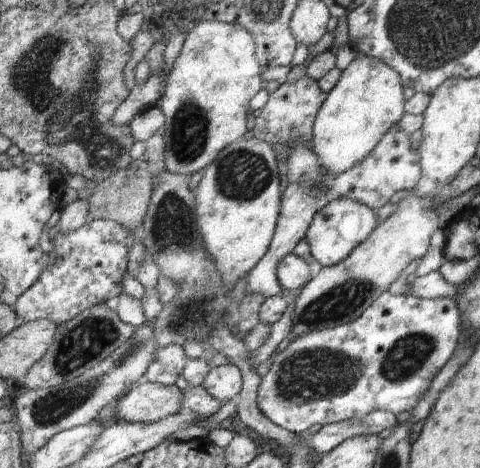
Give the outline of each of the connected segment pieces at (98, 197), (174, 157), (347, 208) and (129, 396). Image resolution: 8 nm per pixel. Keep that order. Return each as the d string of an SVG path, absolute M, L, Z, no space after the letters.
M143 157L131 161L127 168L118 170L97 184L97 188L90 193L89 202L91 216L95 219L111 219L126 226L130 231L142 226L146 220L148 208L152 199L155 180L149 163Z
M213 20L198 21L185 36L182 49L168 76L164 95L158 104L166 116L163 128L166 144L164 158L166 168L170 171L192 175L215 161L220 150L240 139L247 130L245 108L250 108L249 98L253 98L255 92L259 92L259 88L264 85L263 80L259 80L261 68L256 56L253 56L253 41L252 35L242 26Z
M340 198L328 202L311 219L305 239L309 252L322 267L330 267L341 262L358 244L361 244L377 224L375 211L358 202Z
M139 382L120 397L116 414L129 423L152 423L182 411L184 391L173 386Z

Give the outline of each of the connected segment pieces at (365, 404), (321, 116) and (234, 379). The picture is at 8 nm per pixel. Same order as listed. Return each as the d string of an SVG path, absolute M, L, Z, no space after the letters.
M380 294L351 322L300 334L286 348L275 353L268 372L260 378L256 405L275 426L299 435L313 424L361 418L373 410L389 410L391 414L411 410L428 389L431 379L449 360L457 347L460 312L453 300L441 297L420 299L413 295Z
M357 53L340 71L337 84L326 94L312 124L312 151L320 160L321 169L325 169L329 174L339 174L356 162L361 162L380 141L382 134L403 116L404 100L401 93L400 76L390 66L369 55Z
M231 364L209 369L201 381L201 388L221 404L235 399L242 385L239 369Z

